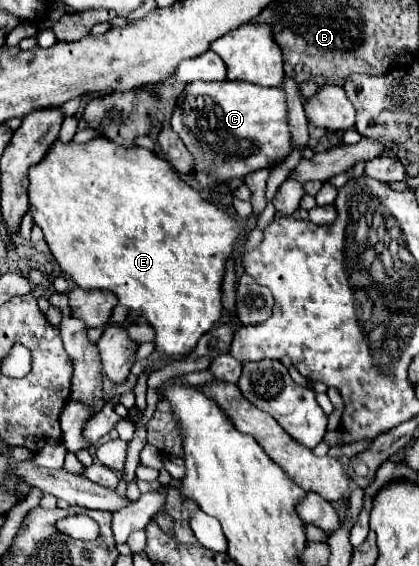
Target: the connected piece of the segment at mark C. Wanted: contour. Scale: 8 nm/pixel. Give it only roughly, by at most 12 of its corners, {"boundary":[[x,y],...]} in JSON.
{"boundary":[[193,82],[171,126],[201,188],[291,152],[287,94]]}

